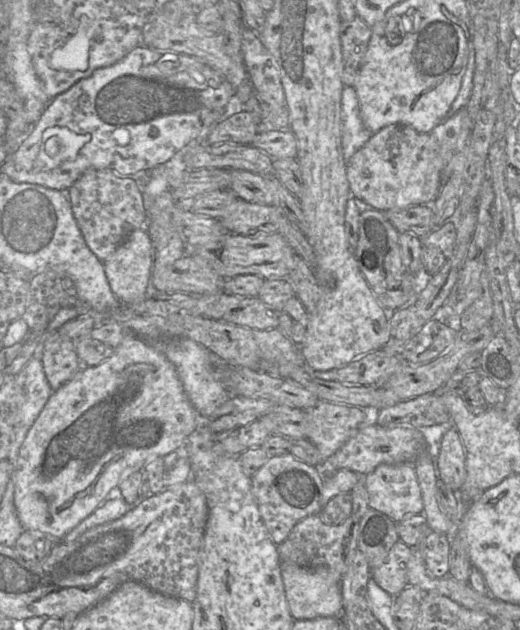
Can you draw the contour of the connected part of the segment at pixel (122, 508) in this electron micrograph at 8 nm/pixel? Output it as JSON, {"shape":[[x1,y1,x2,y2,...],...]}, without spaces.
{"shape":[[106,499,91,515,70,530,61,541,73,541,92,527,117,520,125,515,131,507,124,499]]}

